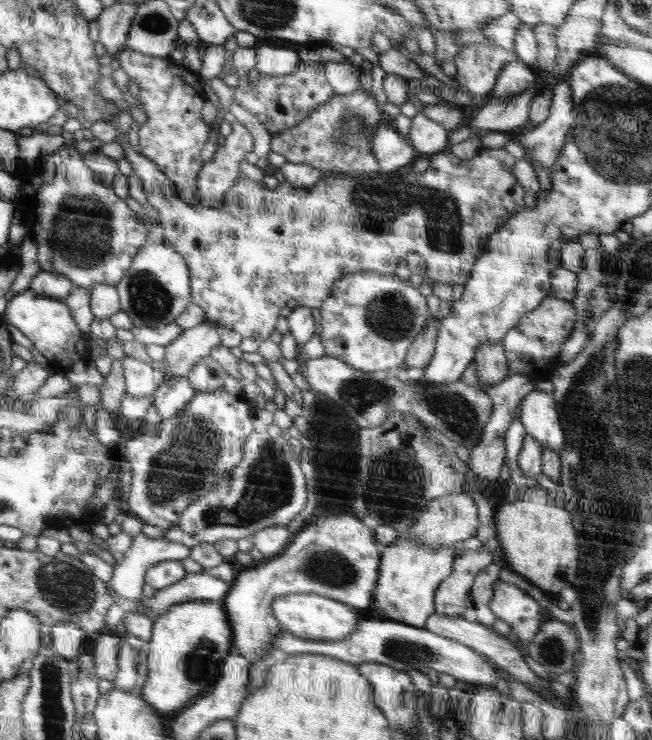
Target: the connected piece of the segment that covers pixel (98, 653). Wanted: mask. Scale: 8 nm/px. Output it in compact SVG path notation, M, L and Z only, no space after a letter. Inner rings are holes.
M104 632L97 636L93 657L98 678L114 680L118 672L117 657L123 644L124 642L112 632Z

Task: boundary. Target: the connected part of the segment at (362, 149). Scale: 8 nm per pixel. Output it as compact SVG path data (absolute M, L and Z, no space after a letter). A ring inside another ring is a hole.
M366 80L358 90L348 95L334 94L326 104L315 108L294 128L271 138L271 151L286 157L287 162L306 163L325 175L368 175L378 172L379 164L371 151L371 138L378 125L390 124L376 99L368 92Z

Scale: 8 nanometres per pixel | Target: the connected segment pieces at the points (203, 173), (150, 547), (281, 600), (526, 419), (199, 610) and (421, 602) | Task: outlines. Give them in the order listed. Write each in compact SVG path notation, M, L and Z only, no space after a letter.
M238 121L232 124L232 133L224 137L221 147L218 147L211 160L203 162L197 178L197 193L199 194L199 204L205 207L217 207L222 204L225 194L236 184L241 177L240 162L245 160L246 154L253 149L252 135L246 130L244 125Z
M140 533L133 538L130 548L116 564L108 584L128 600L143 597L144 576L150 566L166 560L183 560L189 557L191 548L168 539L149 538Z
M312 592L278 596L271 603L271 609L283 630L310 640L342 640L356 630L359 621L353 607Z
M535 388L521 400L520 410L522 416L520 416L519 422L523 425L525 433L534 438L543 449L548 448L552 452L560 453L565 444L564 432L562 432L562 426L553 396Z
M186 601L168 608L164 614L154 618L153 629L148 641L146 670L147 678L140 681L137 694L162 715L166 712L182 710L213 688L220 678L223 661L233 653L233 632L223 606L212 601Z
M408 537L387 546L378 563L379 575L373 596L373 606L376 610L380 610L383 618L423 627L430 614L435 612L436 589L447 576L450 576L455 562L454 557L458 553L457 545L434 548L415 543Z

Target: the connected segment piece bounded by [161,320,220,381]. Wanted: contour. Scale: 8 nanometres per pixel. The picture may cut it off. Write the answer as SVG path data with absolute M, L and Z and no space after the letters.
M204 320L198 326L182 330L168 346L165 346L166 369L162 369L162 379L186 377L189 370L201 358L220 345L220 335L211 321Z

